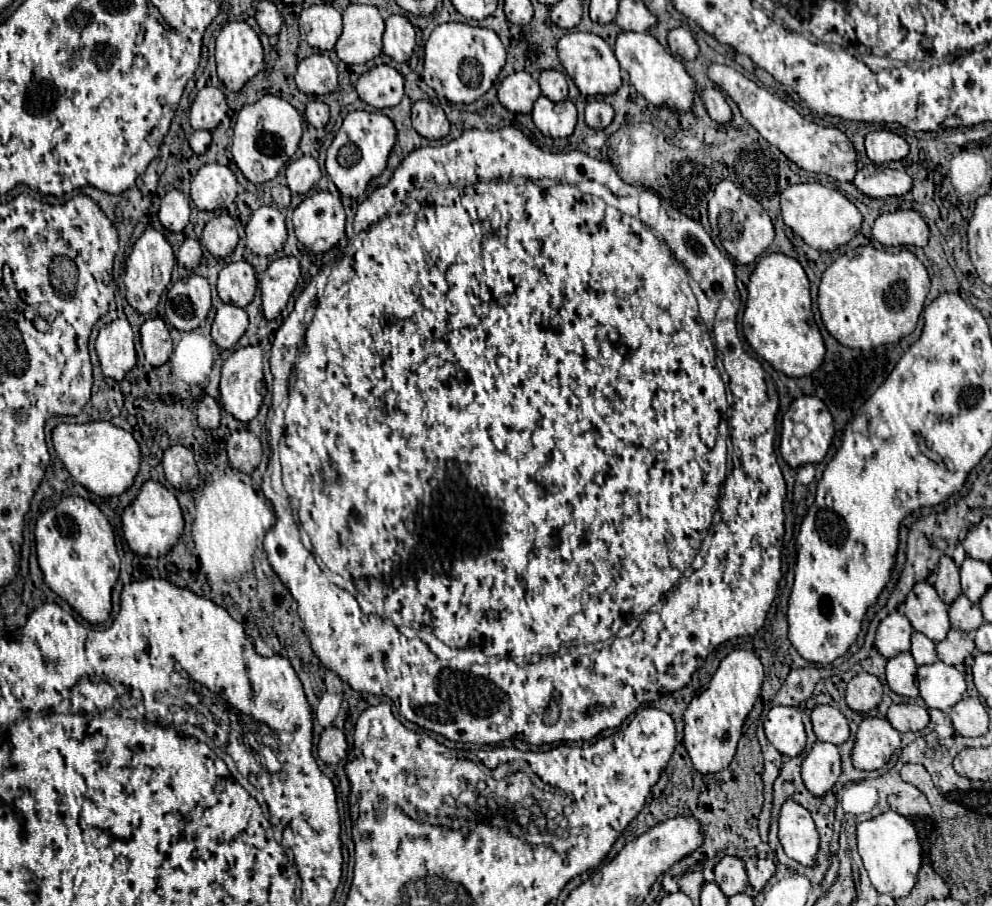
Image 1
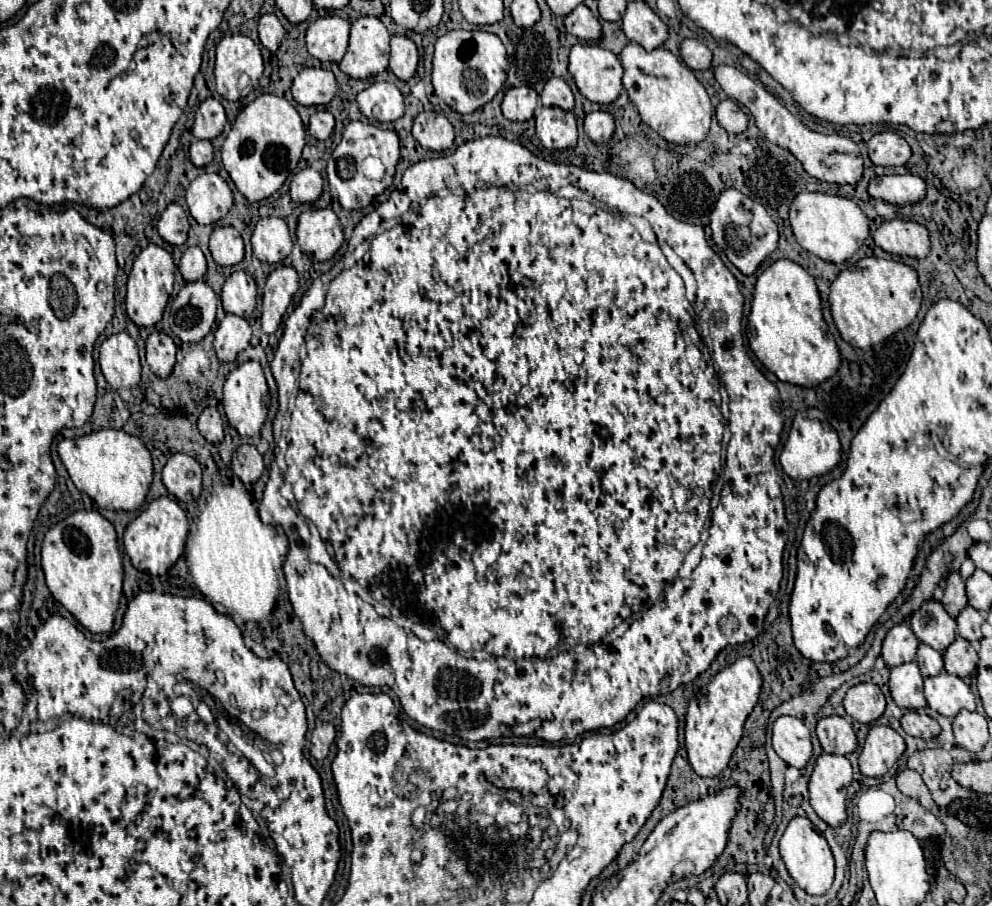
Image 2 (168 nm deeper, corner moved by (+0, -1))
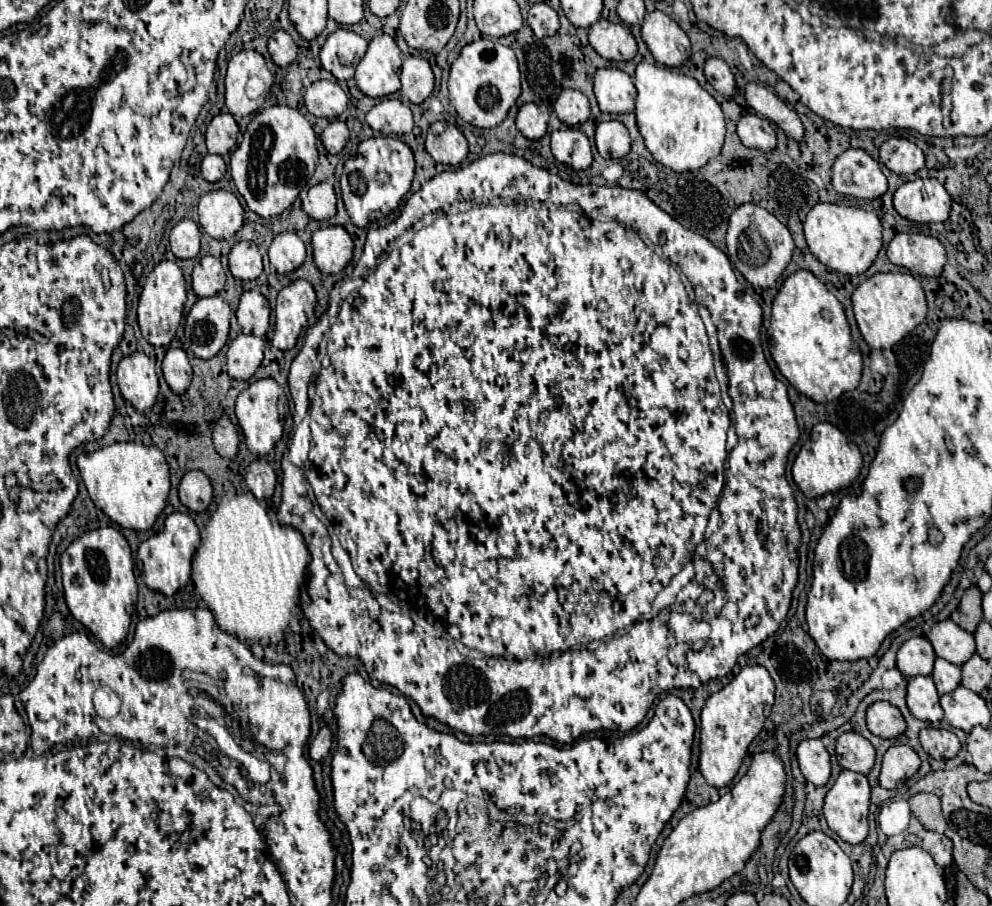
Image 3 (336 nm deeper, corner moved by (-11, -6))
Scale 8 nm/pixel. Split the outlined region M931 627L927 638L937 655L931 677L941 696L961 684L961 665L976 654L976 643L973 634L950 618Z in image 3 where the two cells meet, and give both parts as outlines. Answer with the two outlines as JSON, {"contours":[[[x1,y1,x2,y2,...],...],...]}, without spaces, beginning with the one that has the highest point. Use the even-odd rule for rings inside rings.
{"contours":[[[952,619,932,623,927,634,935,655,961,666,976,654,976,643,973,634,965,631]],[[936,657,931,674,939,696,951,693,961,684,961,666,954,665,942,657]]]}

